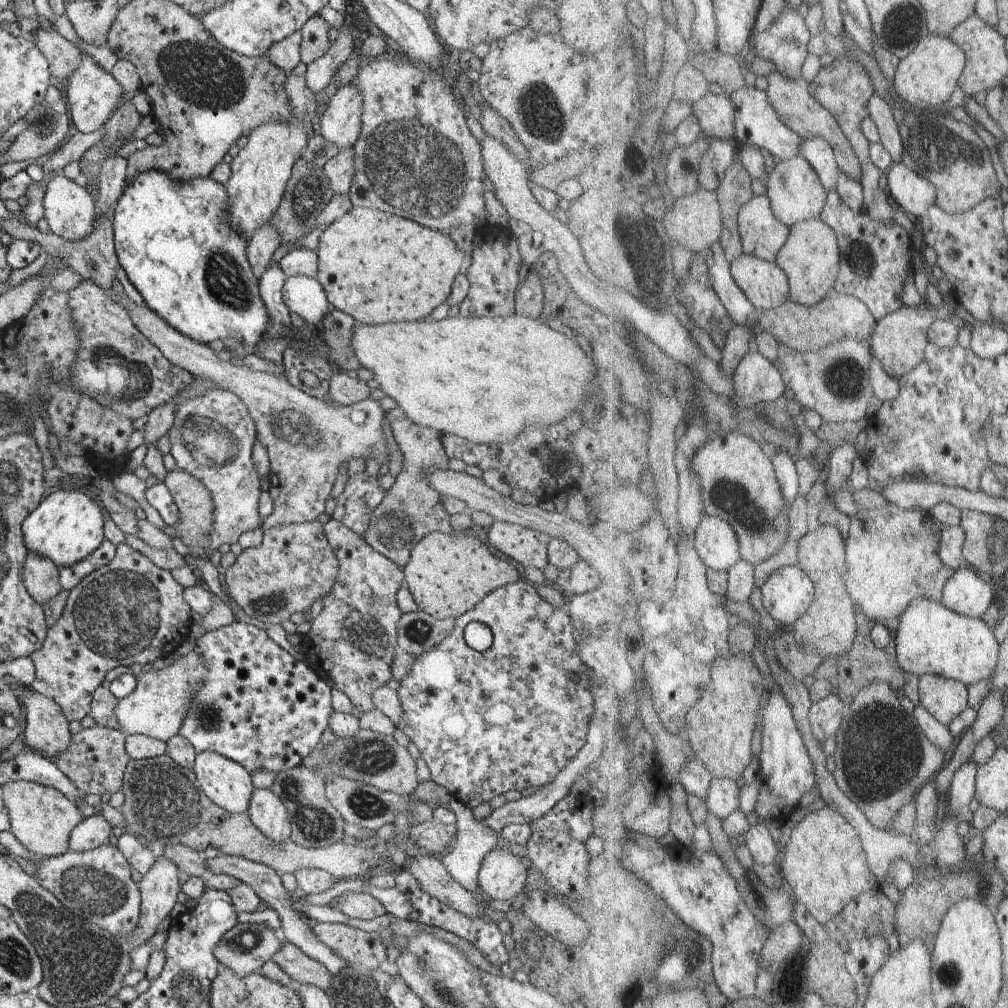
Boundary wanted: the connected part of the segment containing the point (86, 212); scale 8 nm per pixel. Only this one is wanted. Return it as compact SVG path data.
M63 174L47 184L45 219L52 232L62 238L78 241L91 232L95 220L95 198Z

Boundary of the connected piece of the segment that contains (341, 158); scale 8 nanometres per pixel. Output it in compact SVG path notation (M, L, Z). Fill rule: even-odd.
M344 147L323 167L335 194L346 196L351 189L355 177L354 151L352 147Z

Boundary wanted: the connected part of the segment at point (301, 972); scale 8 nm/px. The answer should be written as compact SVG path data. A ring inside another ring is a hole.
M283 939L281 947L274 953L271 960L282 968L291 978L292 982L314 985L321 988L324 992L328 986L331 985L333 976L328 972L328 969L316 959L310 958L307 954L304 954L298 946L294 946L290 941Z

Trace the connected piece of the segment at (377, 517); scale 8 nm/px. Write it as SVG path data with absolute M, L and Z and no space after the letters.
M400 408L391 410L385 418L391 424L393 437L403 454L402 470L396 474L395 482L385 492L382 502L371 512L367 532L363 537L374 550L404 567L410 560L412 549L422 537L434 531L449 535L453 533L450 515L442 503L442 495L426 481L430 472L449 469L449 458L441 443L442 434L438 431L417 425Z

